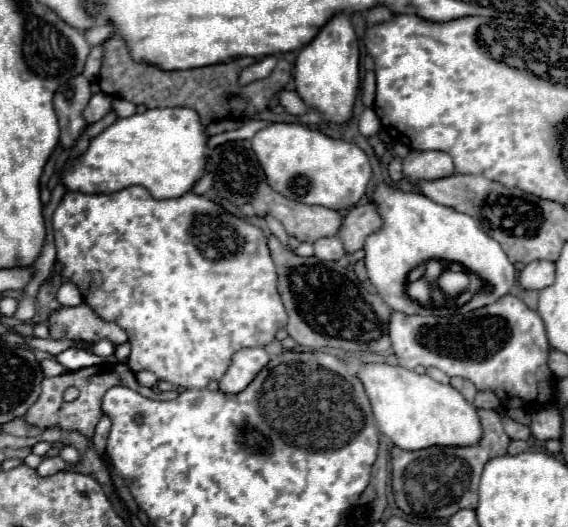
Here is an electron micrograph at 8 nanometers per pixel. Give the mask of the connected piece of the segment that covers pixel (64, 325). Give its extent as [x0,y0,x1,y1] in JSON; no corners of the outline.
[50,304,128,346]

